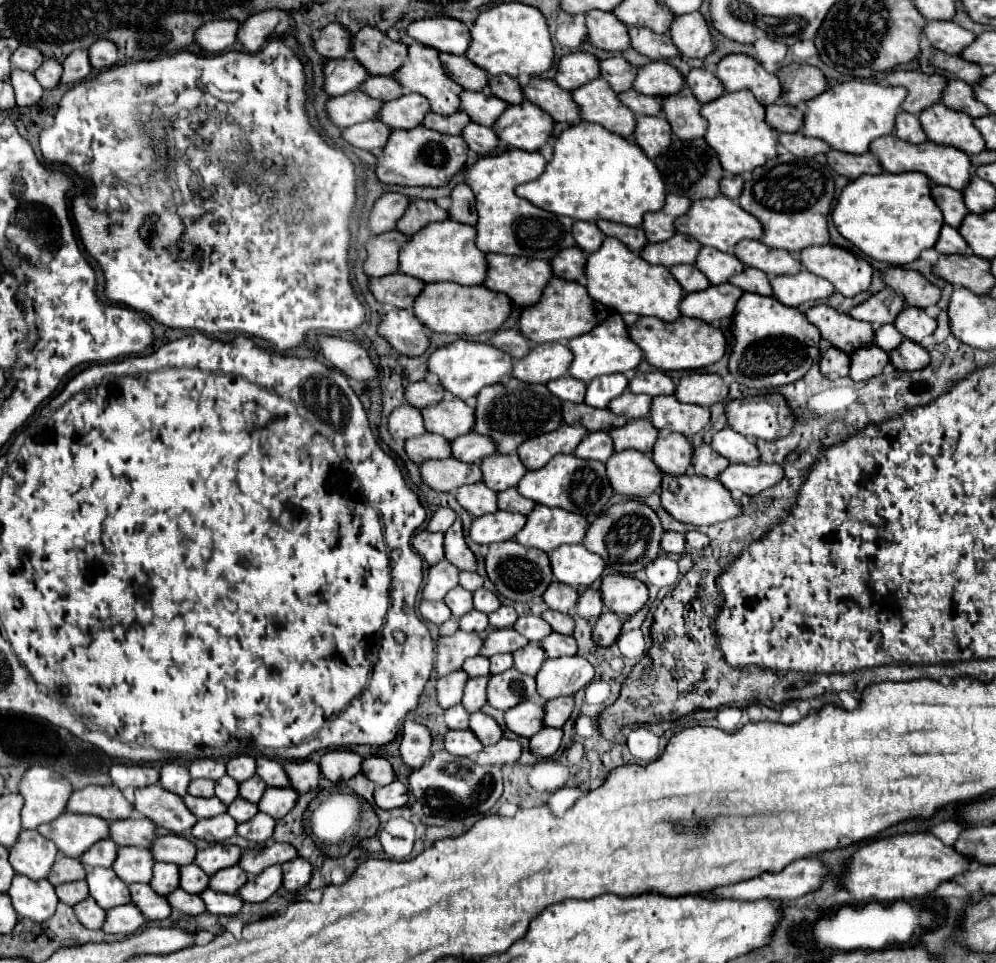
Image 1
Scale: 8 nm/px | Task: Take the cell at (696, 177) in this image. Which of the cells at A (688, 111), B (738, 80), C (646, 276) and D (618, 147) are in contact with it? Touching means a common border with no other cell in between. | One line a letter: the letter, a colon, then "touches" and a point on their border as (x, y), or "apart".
A: touches (688, 139)
B: apart
C: apart
D: touches (660, 176)

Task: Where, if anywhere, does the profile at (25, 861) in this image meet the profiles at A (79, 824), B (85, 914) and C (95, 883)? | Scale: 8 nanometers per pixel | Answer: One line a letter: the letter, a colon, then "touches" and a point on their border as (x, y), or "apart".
A: touches (49, 839)
B: apart
C: apart

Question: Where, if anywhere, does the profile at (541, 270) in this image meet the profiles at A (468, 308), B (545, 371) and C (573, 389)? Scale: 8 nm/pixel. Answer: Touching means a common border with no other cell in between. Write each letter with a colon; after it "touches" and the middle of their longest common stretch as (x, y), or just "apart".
A: touches (499, 292)
B: apart
C: apart

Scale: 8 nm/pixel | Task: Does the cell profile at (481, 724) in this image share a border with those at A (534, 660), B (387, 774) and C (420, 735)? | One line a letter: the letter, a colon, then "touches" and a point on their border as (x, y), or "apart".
A: apart
B: apart
C: apart

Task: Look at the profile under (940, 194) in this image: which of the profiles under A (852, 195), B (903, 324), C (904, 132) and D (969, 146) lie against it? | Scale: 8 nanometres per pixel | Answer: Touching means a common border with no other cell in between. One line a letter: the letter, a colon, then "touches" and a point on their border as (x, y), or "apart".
A: touches (936, 205)
B: apart
C: apart
D: apart

